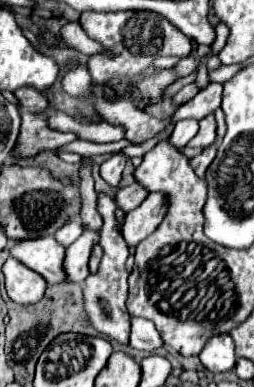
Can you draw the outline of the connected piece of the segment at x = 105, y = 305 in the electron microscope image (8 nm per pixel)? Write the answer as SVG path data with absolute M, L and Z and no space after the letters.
M99 194L99 214L103 216L103 228L101 228L101 248L105 250L103 254L103 260L99 264L99 268L93 276L89 276L85 280L85 286L83 286L83 296L85 296L85 310L89 314L89 320L91 324L101 332L105 334L107 338L111 340L117 340L119 344L127 344L129 340L129 328L131 328L131 322L129 322L129 314L127 314L127 308L125 308L125 300L127 300L127 278L129 278L129 272L125 268L125 262L127 262L127 256L129 256L129 250L127 250L127 244L125 240L119 236L117 232L117 220L115 220L115 200L109 198L107 194Z

